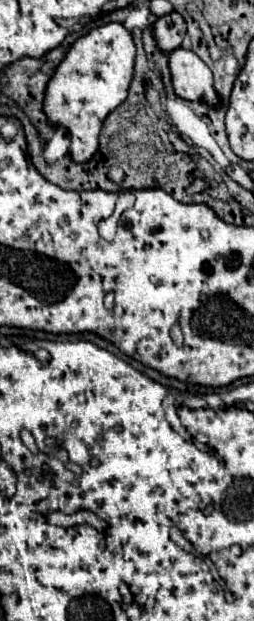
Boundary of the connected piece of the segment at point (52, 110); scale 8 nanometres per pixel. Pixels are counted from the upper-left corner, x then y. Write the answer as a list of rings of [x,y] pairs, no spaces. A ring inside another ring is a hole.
[[[106,23],[80,37],[56,67],[44,93],[44,113],[52,127],[62,127],[70,135],[70,157],[76,163],[90,161],[98,147],[100,129],[80,129],[78,123],[104,123],[104,119],[126,101],[134,75],[136,47],[130,31],[120,23]]]

